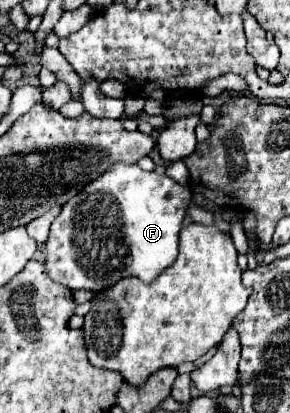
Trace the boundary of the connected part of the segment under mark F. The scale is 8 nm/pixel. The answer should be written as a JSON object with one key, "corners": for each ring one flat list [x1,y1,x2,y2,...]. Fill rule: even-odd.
{"corners":[[113,165,109,173,101,179,89,183,77,197,69,199,61,213,51,223,49,239,43,245,47,275,71,291,105,291,125,277,137,277,143,283,153,283,165,269,173,265,179,253,179,233,183,229,183,219,191,203,191,189,179,185,167,175,147,173,139,165]]}

